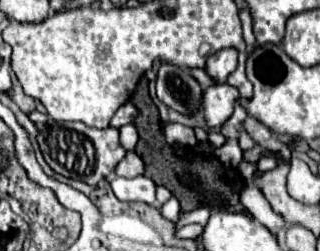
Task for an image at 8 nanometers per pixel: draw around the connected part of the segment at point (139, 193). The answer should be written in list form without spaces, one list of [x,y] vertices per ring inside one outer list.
[[[135,176],[135,178],[115,178],[111,182],[111,188],[119,200],[129,202],[145,202],[155,204],[155,182],[147,176]]]

